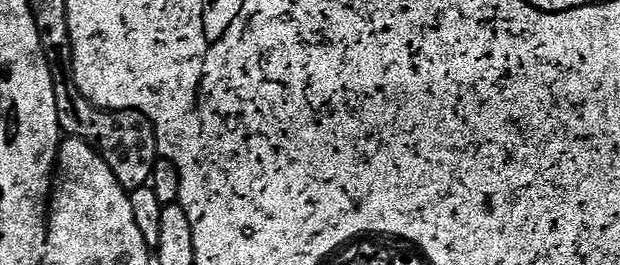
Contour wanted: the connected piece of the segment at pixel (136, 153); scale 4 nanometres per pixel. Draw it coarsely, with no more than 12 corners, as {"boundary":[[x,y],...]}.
{"boundary":[[57,67],[56,100],[131,192],[149,185],[156,132],[136,110],[101,110]]}

